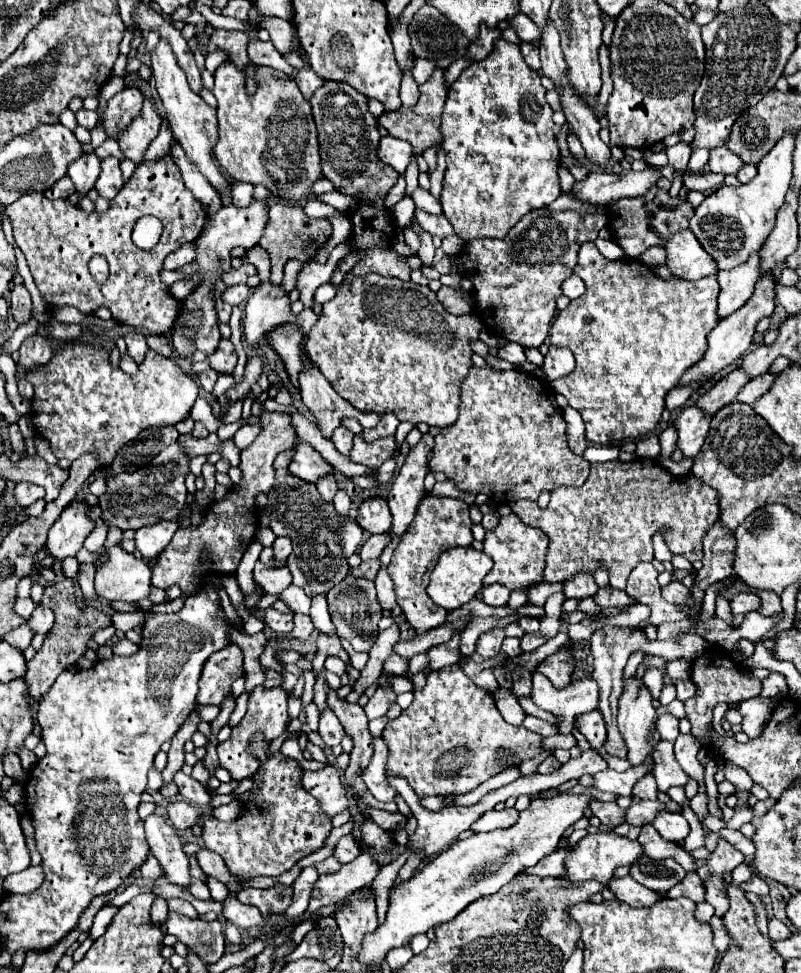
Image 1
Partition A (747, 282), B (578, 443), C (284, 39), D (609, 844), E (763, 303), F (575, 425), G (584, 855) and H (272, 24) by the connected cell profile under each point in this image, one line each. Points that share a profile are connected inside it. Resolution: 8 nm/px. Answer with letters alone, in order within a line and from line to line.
A
B F
C H
D G
E

